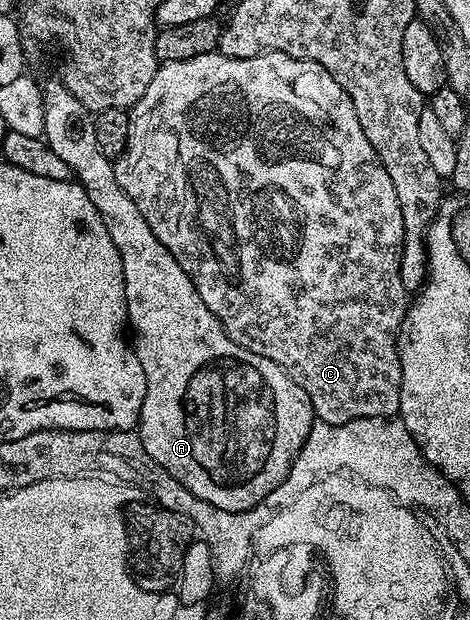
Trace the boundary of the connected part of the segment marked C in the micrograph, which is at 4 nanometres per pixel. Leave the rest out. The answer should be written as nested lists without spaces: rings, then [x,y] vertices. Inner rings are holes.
[[[216,51],[205,55],[193,55],[193,59],[162,62],[158,71],[153,75],[153,83],[149,83],[149,87],[145,87],[145,95],[141,95],[139,102],[131,106],[129,116],[131,122],[129,123],[127,146],[122,155],[114,158],[113,161],[117,183],[121,183],[121,191],[125,191],[125,195],[129,195],[129,199],[133,199],[137,211],[141,211],[141,215],[145,215],[145,223],[149,223],[149,227],[153,227],[153,235],[157,235],[157,239],[161,239],[161,243],[169,251],[169,255],[173,255],[173,259],[177,259],[181,271],[185,271],[185,275],[189,275],[193,287],[197,287],[197,295],[201,295],[205,307],[209,307],[209,311],[213,311],[213,315],[217,315],[217,319],[222,323],[223,330],[229,335],[229,339],[233,339],[233,343],[237,343],[241,347],[245,347],[245,351],[253,351],[253,355],[261,355],[265,359],[277,363],[277,367],[284,369],[289,375],[289,379],[293,379],[293,383],[297,383],[297,387],[301,387],[301,391],[305,391],[305,395],[309,395],[309,403],[313,407],[316,418],[320,421],[330,425],[340,425],[349,423],[353,419],[394,418],[398,414],[401,403],[399,328],[405,319],[409,304],[409,294],[407,288],[401,283],[401,271],[399,270],[399,252],[403,249],[401,203],[397,203],[397,191],[393,187],[393,179],[389,179],[389,171],[385,171],[377,151],[373,151],[373,143],[369,143],[369,139],[365,139],[365,131],[361,131],[357,111],[353,107],[349,95],[345,95],[341,83],[337,83],[337,79],[333,79],[333,75],[329,75],[329,71],[325,71],[325,67],[321,67],[315,61],[301,61],[298,57],[290,57],[284,53],[264,51],[256,57],[226,57],[224,53]]]

